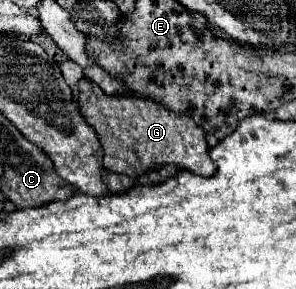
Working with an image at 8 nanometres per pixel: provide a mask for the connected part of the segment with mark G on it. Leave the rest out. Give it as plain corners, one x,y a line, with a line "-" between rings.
91,79
77,83
77,103
81,115
95,129
105,151
103,165
107,171
139,177
155,165
175,163
195,175
213,175
215,163
209,159
205,131
185,113
173,113
157,101
137,97
133,93
107,95

